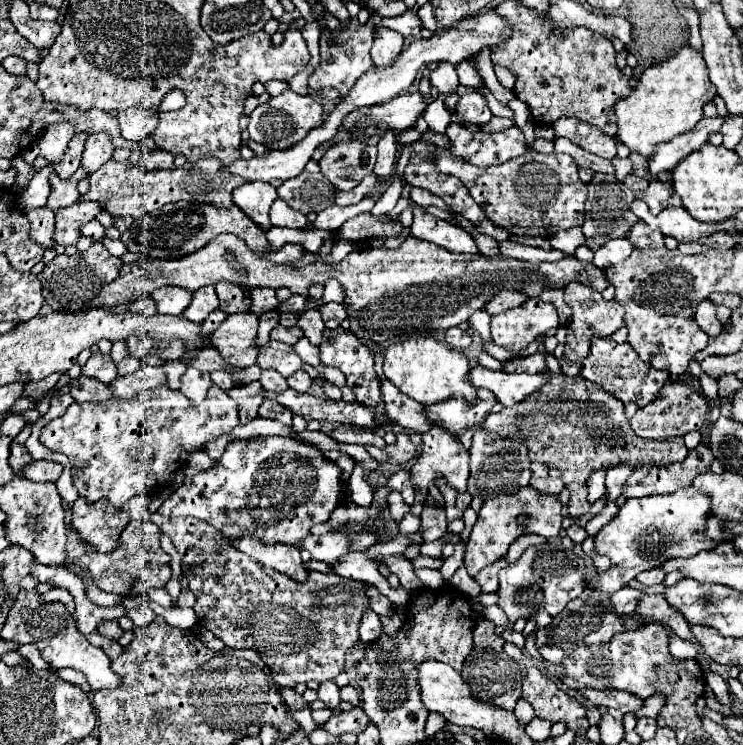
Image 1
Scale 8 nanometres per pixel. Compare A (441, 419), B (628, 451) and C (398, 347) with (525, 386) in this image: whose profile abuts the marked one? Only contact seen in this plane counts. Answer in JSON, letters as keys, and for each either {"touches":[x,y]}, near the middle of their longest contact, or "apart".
{"A":{"touches":[490,392]},"B":{"touches":[530,393]},"C":{"touches":[468,381]}}

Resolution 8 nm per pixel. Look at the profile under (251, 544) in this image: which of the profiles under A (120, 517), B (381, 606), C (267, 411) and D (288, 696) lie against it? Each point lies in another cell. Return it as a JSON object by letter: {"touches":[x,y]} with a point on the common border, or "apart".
{"A":"apart","B":"apart","C":"apart","D":"apart"}

